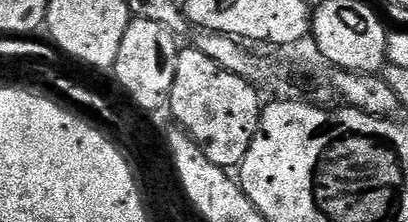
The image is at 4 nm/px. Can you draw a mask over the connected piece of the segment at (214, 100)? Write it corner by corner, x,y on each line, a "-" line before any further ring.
196,46
183,47
177,58
176,78
173,80
172,90
168,97
168,109
170,108
171,114
174,115
173,123
189,133
191,139
198,144
209,161
225,170
234,170
248,154
250,143
262,117
264,100
261,100
254,92
257,92
255,85
249,84
239,75
224,70

